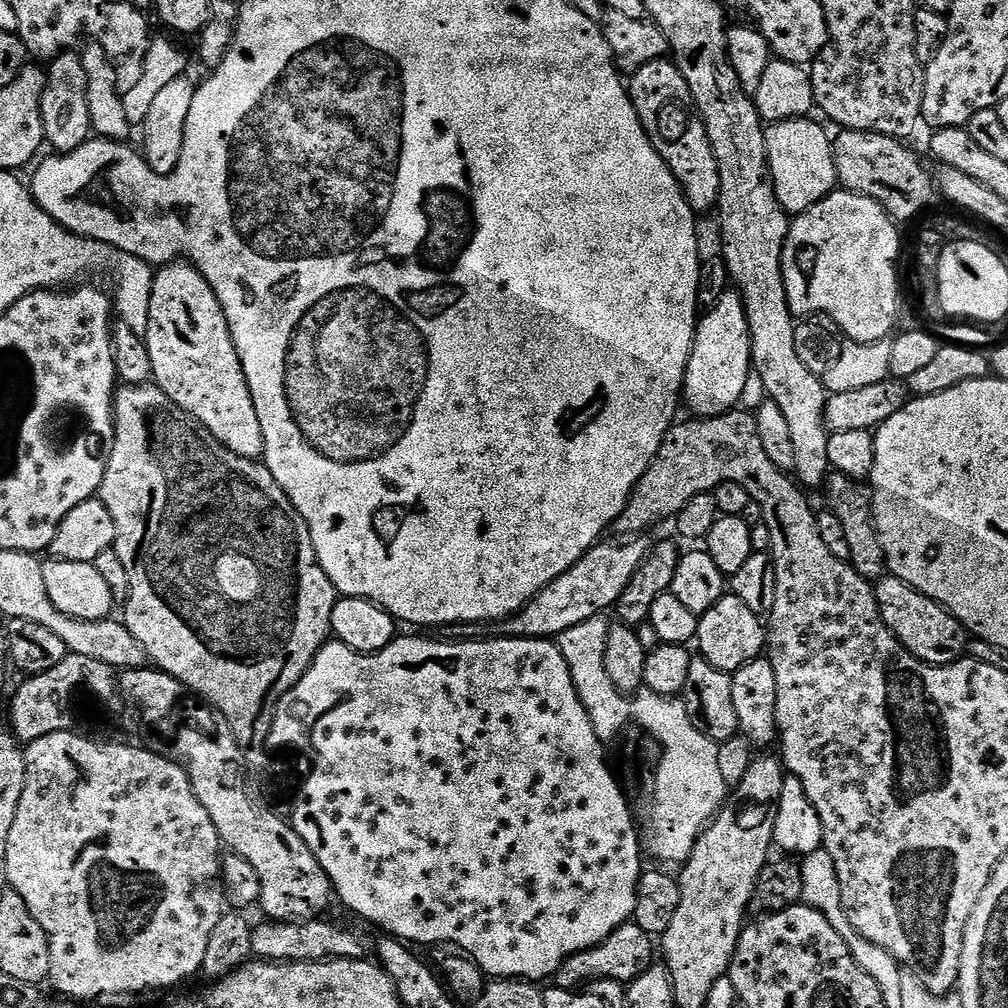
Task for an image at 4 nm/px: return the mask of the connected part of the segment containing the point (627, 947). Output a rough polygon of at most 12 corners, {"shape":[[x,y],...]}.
{"shape":[[634,922],[565,958],[555,987],[627,986],[654,963],[654,937]]}

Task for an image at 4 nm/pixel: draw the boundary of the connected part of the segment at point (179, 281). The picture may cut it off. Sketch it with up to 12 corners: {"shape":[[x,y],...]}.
{"shape":[[155,273],[156,387],[224,448],[264,455],[226,314],[206,278]]}

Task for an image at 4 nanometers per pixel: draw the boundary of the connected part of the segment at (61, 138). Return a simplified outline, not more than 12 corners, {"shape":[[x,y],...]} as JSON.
{"shape":[[75,51],[46,68],[44,139],[72,152],[93,135]]}

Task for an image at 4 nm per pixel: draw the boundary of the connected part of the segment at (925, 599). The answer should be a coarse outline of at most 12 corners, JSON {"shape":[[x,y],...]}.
{"shape":[[891,574],[875,581],[882,622],[923,664],[953,664],[968,629]]}

